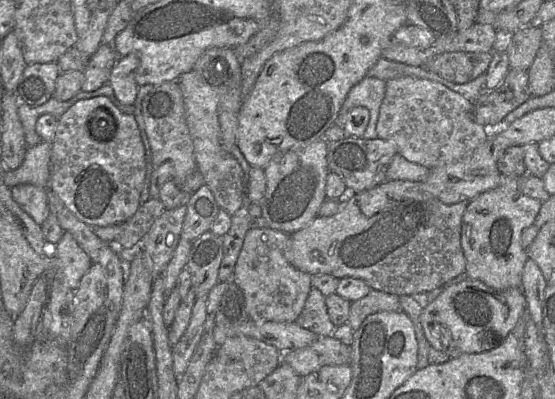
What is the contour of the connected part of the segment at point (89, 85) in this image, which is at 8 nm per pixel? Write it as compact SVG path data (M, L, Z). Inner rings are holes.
M102 42L90 57L84 70L84 83L81 92L92 92L109 83L110 74L118 59L119 56L115 49Z

